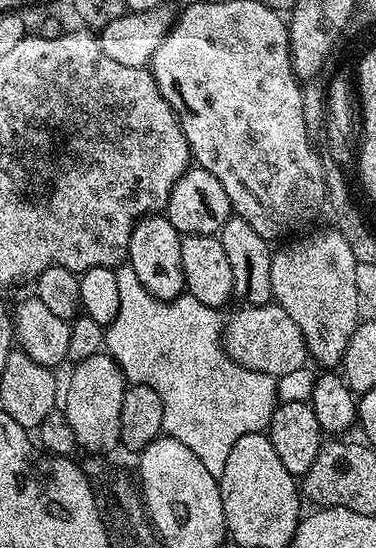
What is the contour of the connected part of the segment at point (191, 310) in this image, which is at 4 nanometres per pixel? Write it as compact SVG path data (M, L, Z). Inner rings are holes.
M129 263L115 269L117 295L121 295L121 307L105 329L105 349L119 365L126 380L133 385L148 385L161 395L163 414L161 423L166 436L177 439L201 459L209 475L225 475L225 462L233 443L246 433L264 432L271 424L277 408L276 378L238 365L228 354L221 334L225 329L225 317L219 309L209 307L190 295L175 297L171 301L157 299L137 279L137 271Z

